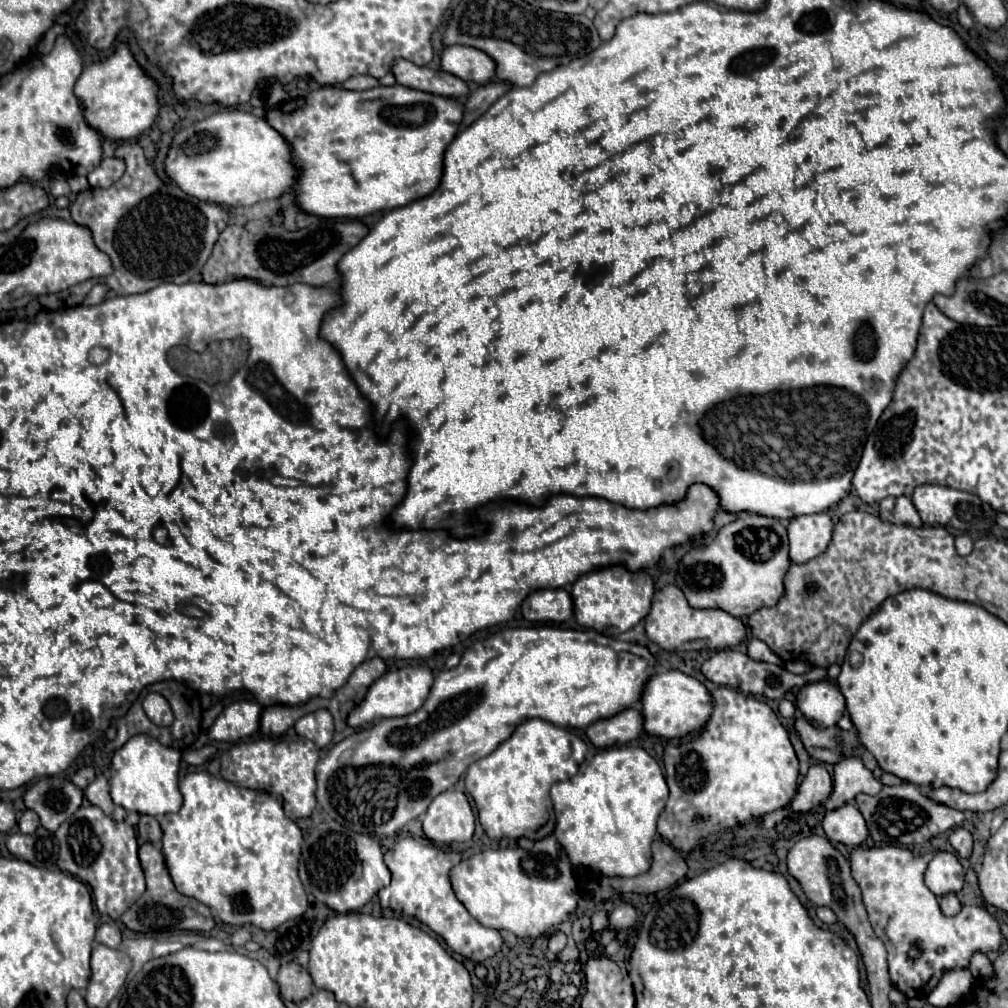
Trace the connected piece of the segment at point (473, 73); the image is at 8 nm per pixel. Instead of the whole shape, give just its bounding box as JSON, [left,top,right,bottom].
[440,46,496,82]

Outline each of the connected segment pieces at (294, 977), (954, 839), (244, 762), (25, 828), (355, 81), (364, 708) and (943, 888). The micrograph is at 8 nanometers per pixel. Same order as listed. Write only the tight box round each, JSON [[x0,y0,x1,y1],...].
[[276,962,314,1004],[950,828,972,858],[220,738,320,820],[18,810,40,834],[342,74,378,90],[348,666,434,728],[924,850,964,896]]

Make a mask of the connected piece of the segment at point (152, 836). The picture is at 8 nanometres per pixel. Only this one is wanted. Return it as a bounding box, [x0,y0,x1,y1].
[138,816,162,844]

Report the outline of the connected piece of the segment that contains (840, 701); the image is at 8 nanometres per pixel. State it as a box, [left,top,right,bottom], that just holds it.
[796,680,846,728]

